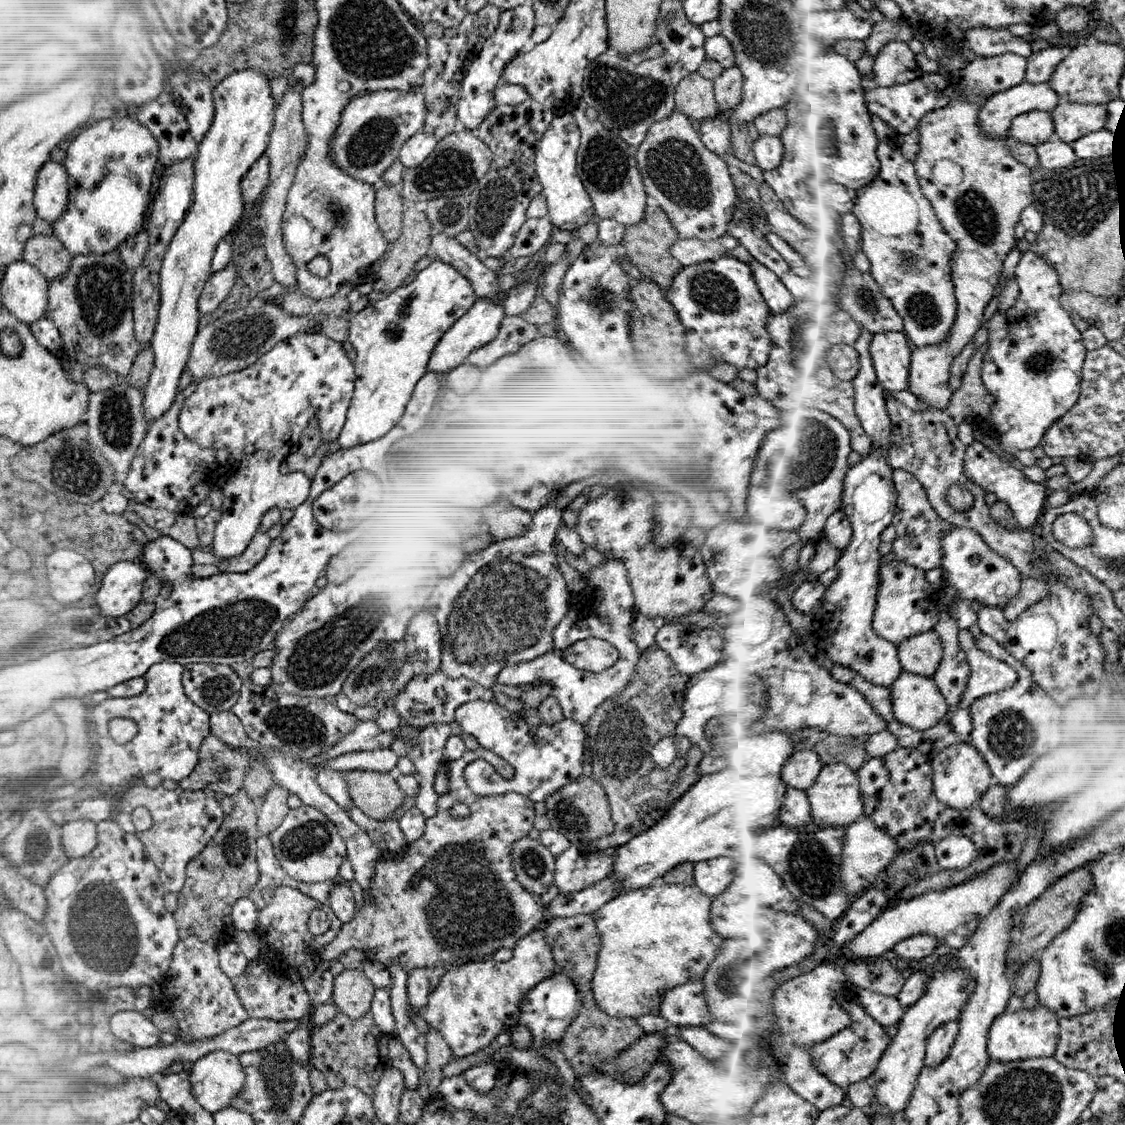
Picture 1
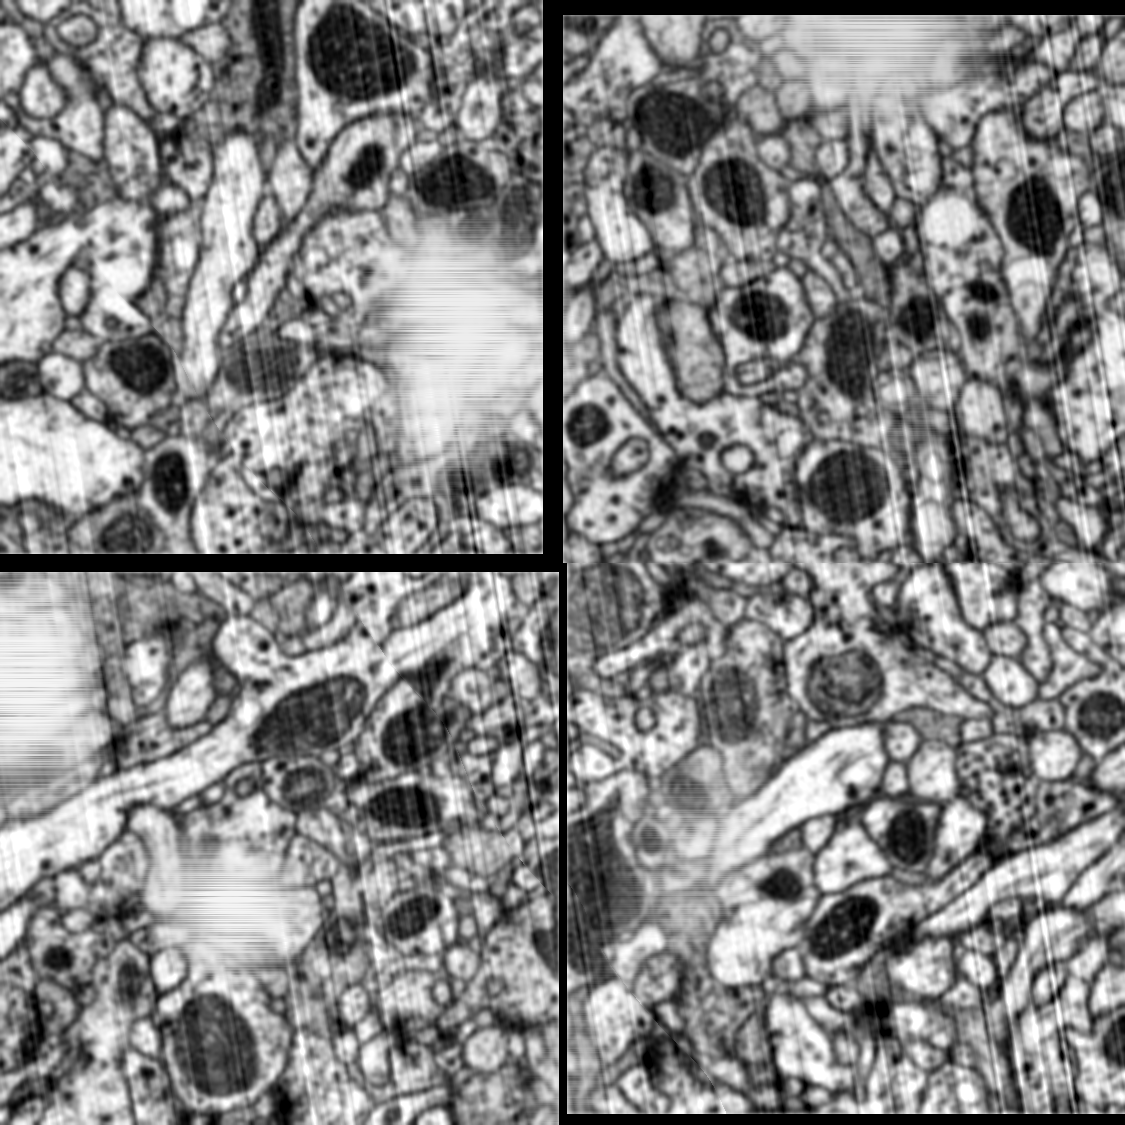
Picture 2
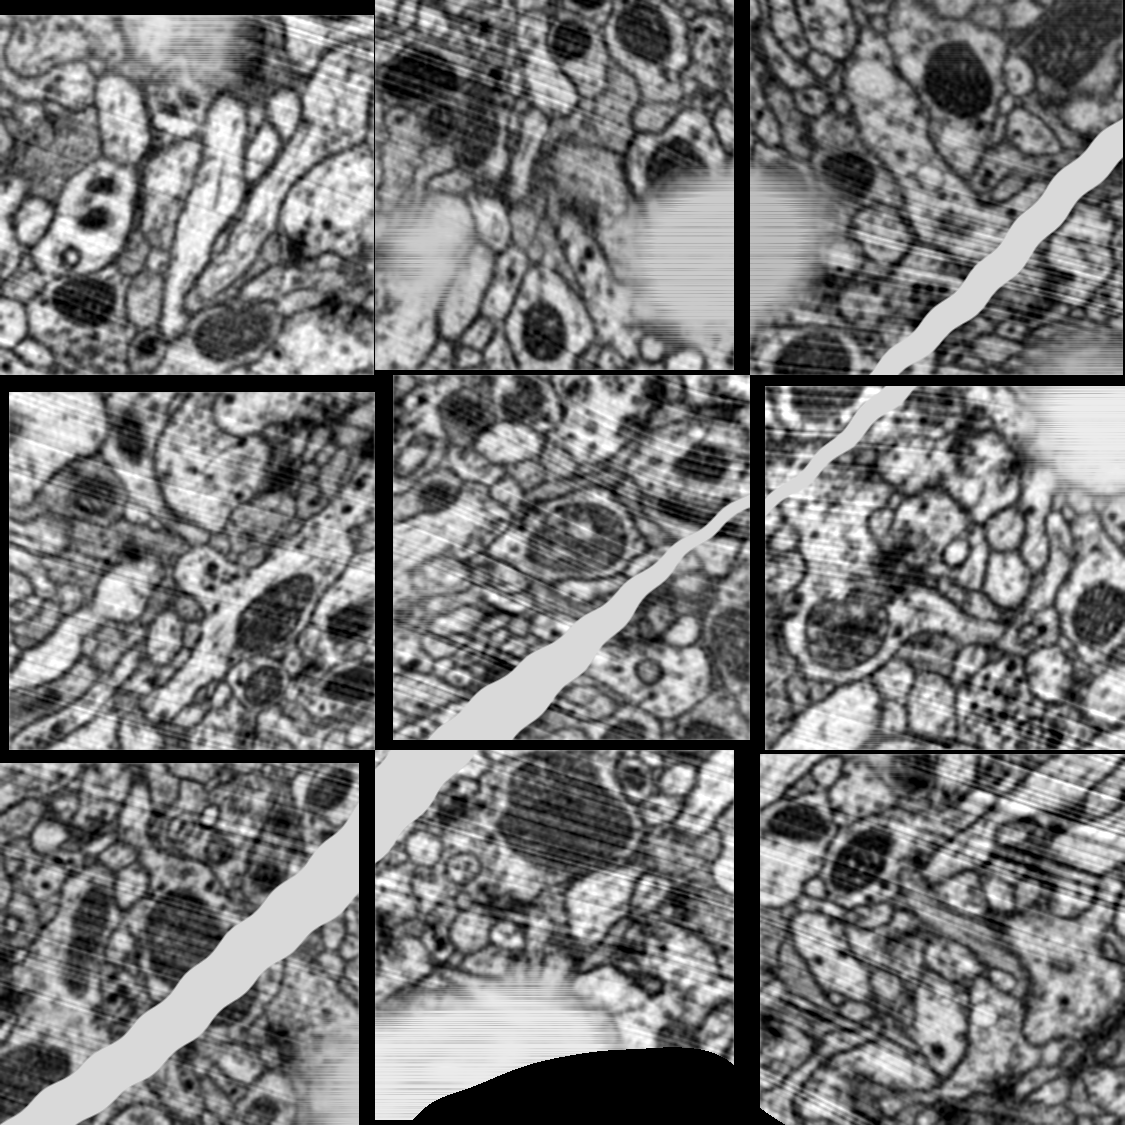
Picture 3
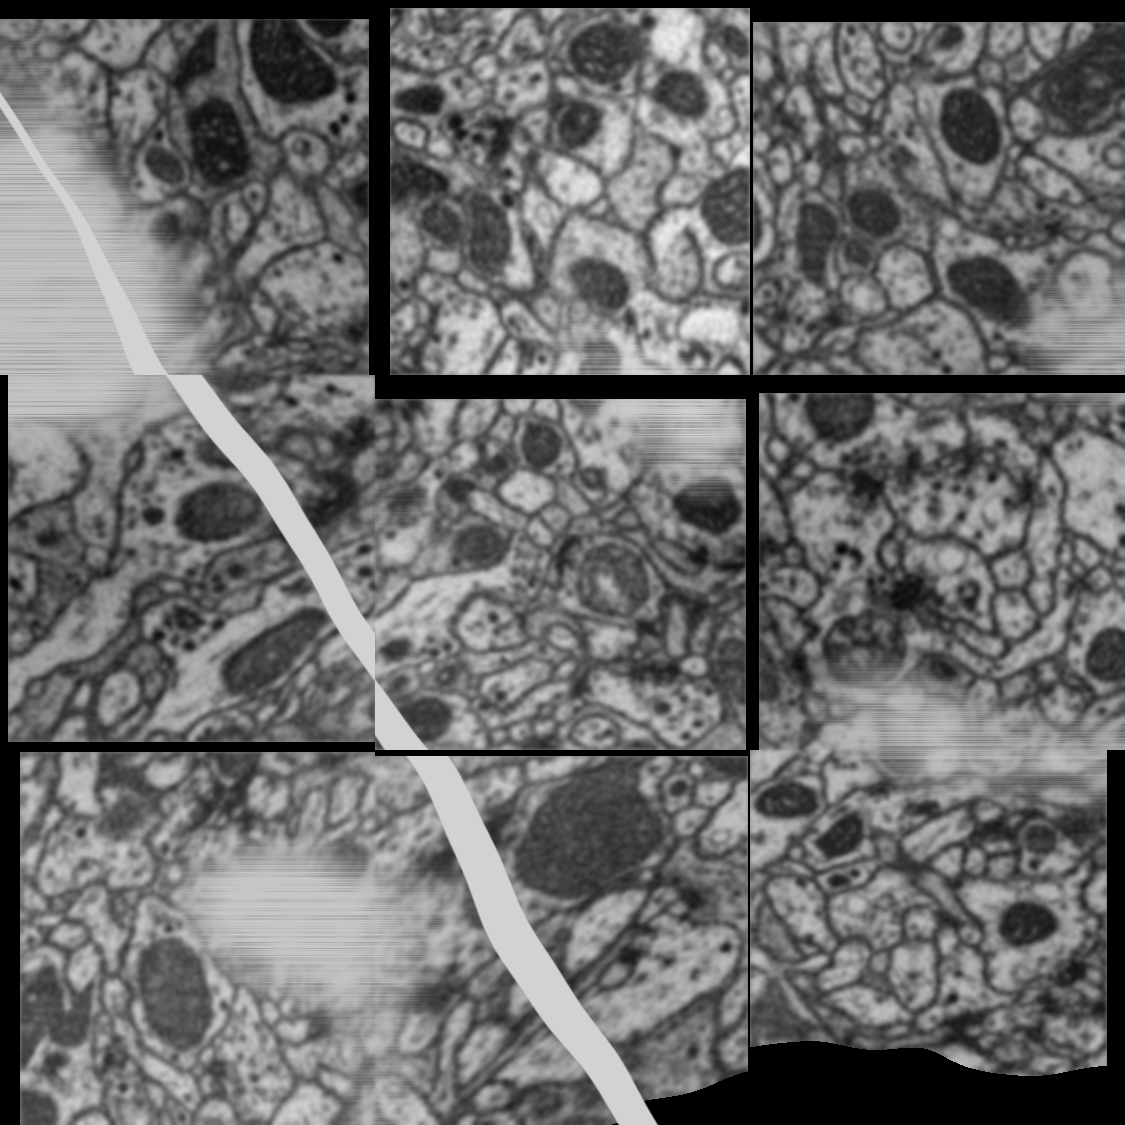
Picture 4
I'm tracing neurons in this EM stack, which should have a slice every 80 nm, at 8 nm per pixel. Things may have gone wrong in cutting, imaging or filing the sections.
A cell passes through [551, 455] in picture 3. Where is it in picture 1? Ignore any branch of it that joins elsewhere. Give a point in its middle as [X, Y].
[503, 519]

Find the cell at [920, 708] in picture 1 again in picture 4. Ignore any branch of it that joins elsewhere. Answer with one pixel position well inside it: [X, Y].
[1014, 618]

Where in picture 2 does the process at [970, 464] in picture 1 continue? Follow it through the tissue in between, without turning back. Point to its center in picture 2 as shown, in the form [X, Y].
[1089, 523]

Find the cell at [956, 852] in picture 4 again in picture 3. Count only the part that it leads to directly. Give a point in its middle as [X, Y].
[965, 895]

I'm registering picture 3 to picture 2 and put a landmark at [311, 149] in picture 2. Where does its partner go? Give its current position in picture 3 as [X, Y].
[297, 78]

